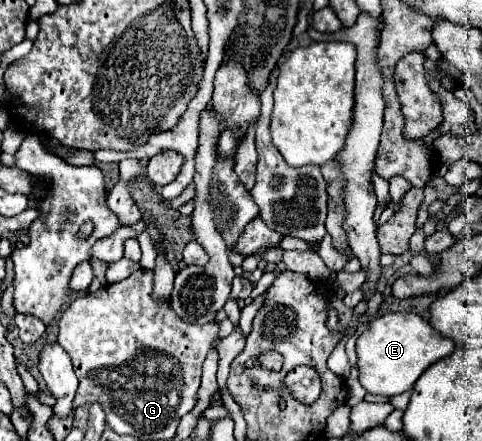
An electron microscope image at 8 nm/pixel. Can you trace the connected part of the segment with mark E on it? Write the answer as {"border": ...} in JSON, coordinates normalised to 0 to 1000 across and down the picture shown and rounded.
{"border":[[[809,707],[768,730],[768,744],[739,771],[743,803],[743,862],[768,893],[822,898],[855,884],[871,848],[900,821],[934,807],[946,794],[938,766],[905,753],[892,730],[876,726],[859,707]]]}

